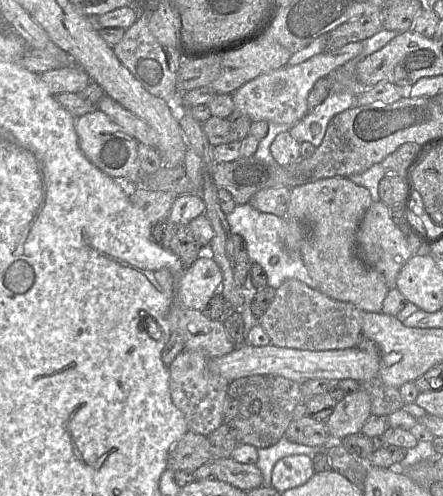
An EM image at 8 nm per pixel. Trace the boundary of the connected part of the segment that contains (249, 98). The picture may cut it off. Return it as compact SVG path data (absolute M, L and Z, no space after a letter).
M360 41L348 43L341 49L320 53L298 65L285 66L260 75L232 94L235 108L246 114L252 122L267 121L291 127L309 112L307 98L316 81L357 57L362 49Z

